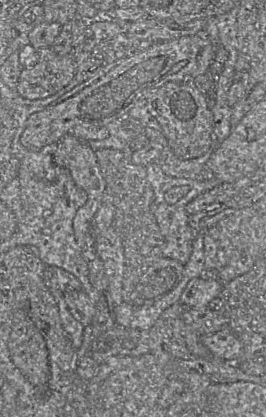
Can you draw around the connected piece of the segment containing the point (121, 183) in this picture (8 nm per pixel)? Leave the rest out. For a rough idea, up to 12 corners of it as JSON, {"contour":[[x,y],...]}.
{"contour":[[123,151],[95,152],[113,197],[131,304],[164,237],[151,211],[146,166]]}

